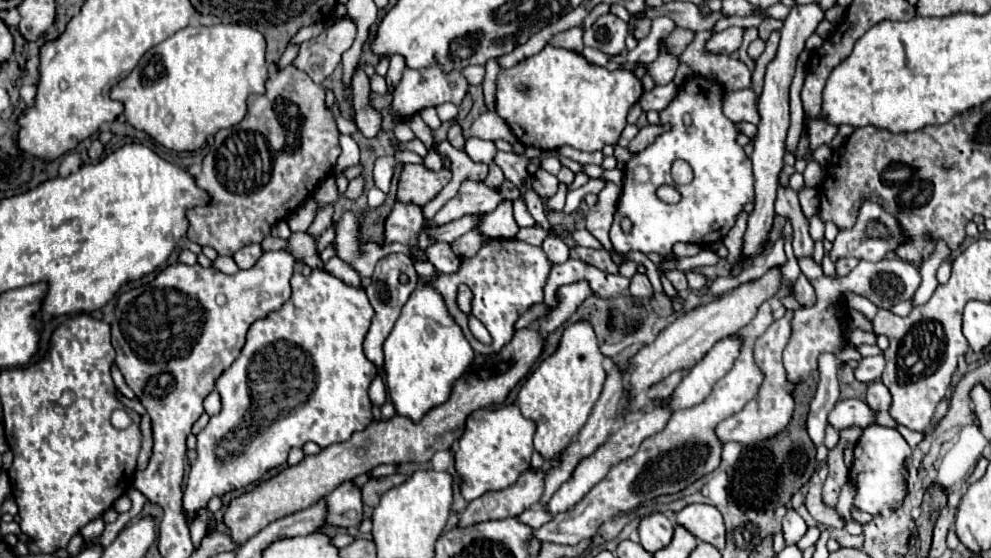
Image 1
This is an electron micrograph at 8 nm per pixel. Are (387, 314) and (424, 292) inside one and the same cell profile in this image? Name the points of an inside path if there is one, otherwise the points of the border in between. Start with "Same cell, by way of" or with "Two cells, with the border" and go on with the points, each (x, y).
Two cells, with the border (384, 369), (383, 343), (389, 336), (390, 330), (393, 330), (397, 319), (400, 317), (403, 305), (409, 300), (414, 286), (417, 286), (418, 276)

